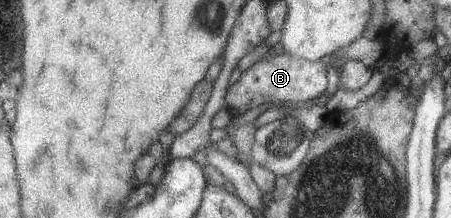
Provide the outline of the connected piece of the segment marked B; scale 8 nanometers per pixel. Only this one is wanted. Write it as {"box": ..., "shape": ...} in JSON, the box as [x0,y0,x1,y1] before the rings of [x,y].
{"box":[224,54,326,113],"shape":[[[271,54],[251,64],[242,72],[239,80],[226,89],[224,105],[231,113],[235,111],[245,113],[271,100],[275,105],[314,100],[326,90],[326,72],[325,64],[320,59],[307,61],[287,56],[287,54]]]}

